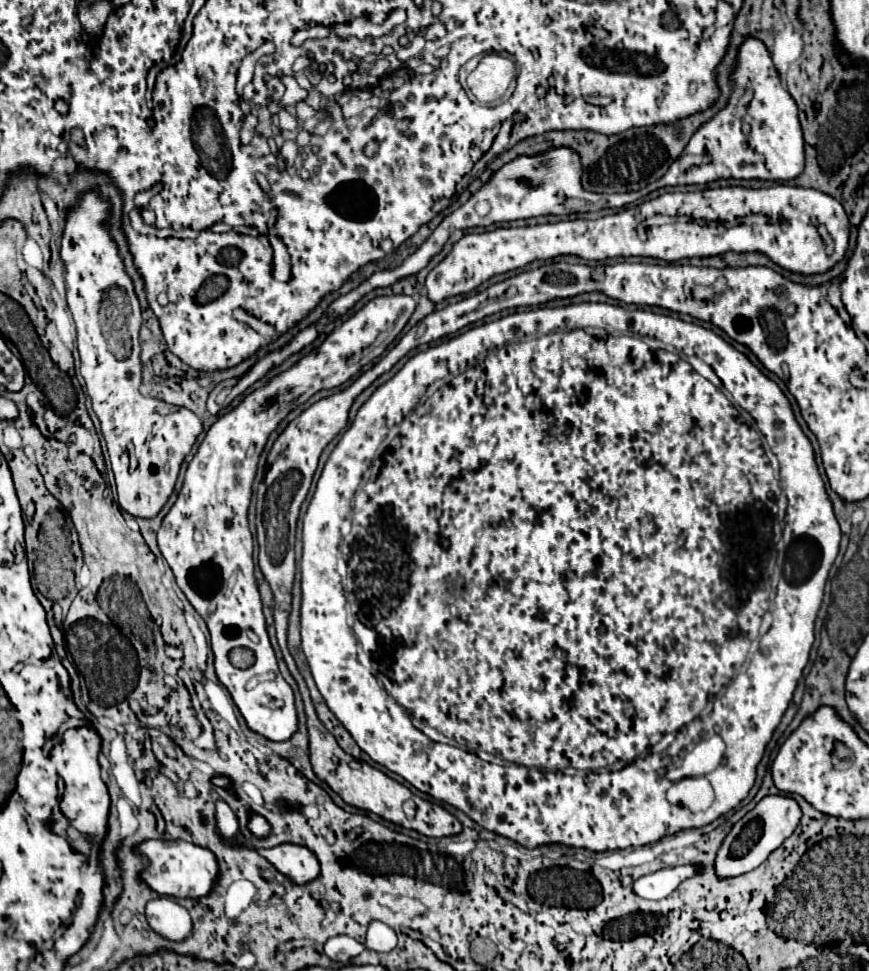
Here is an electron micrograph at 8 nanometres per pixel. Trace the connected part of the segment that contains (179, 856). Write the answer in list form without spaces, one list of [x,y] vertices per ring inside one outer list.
[[[143,840],[135,846],[135,852],[143,858],[149,858],[149,868],[139,872],[139,880],[157,894],[175,898],[201,898],[213,888],[217,876],[217,860],[209,850],[201,846],[189,844],[185,840]]]

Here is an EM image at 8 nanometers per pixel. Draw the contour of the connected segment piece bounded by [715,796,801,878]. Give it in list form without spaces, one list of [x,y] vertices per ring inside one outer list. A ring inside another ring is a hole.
[[[765,796],[751,812],[747,812],[727,834],[723,840],[717,858],[715,858],[715,874],[719,878],[735,878],[745,872],[755,870],[767,856],[777,850],[797,828],[801,820],[801,808],[793,798],[787,796]]]

